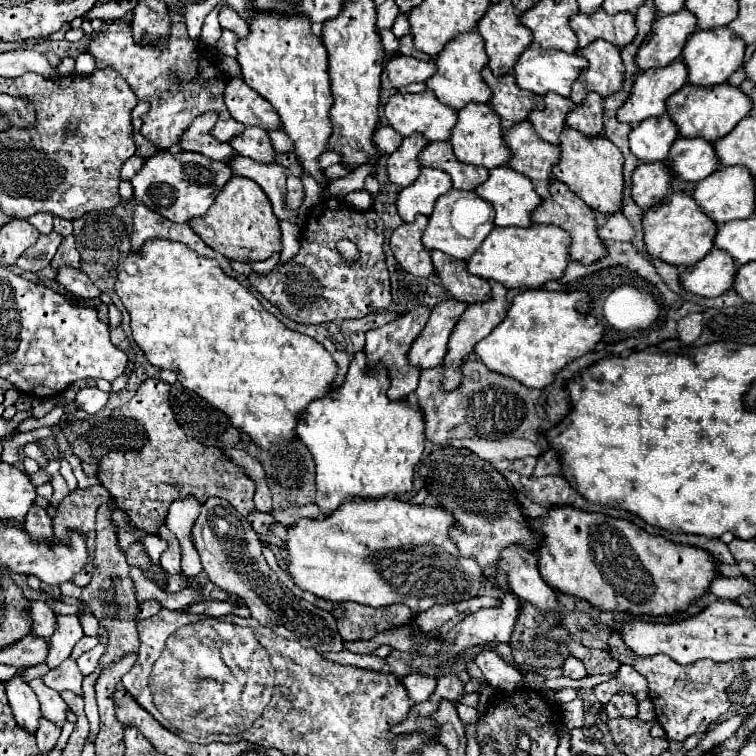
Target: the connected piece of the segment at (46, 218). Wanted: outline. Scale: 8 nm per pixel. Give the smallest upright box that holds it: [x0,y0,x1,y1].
[27,213,53,233]

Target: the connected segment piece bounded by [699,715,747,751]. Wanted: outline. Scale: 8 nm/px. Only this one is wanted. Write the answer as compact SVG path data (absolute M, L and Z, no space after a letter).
M733 715L731 719L723 721L723 723L717 723L717 725L711 727L709 733L701 739L699 747L703 747L703 751L709 751L709 749L715 747L717 743L725 741L731 733L735 733L735 731L741 727L741 723L745 723L745 719L747 719L747 715Z

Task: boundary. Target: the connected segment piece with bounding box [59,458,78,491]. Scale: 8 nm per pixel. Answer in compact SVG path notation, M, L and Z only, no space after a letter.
M62 458L59 459L59 461L61 463L61 468L60 468L59 472L65 479L70 491L75 490L78 487L78 484L77 484L77 480L73 474L70 464Z

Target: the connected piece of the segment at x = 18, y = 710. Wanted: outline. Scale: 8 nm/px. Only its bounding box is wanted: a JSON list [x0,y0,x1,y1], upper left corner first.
[5,675,41,733]

